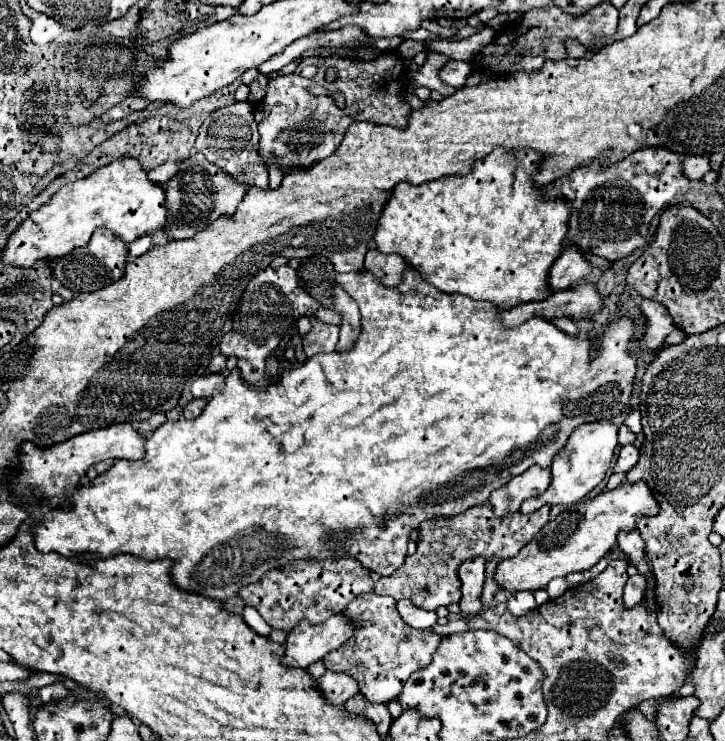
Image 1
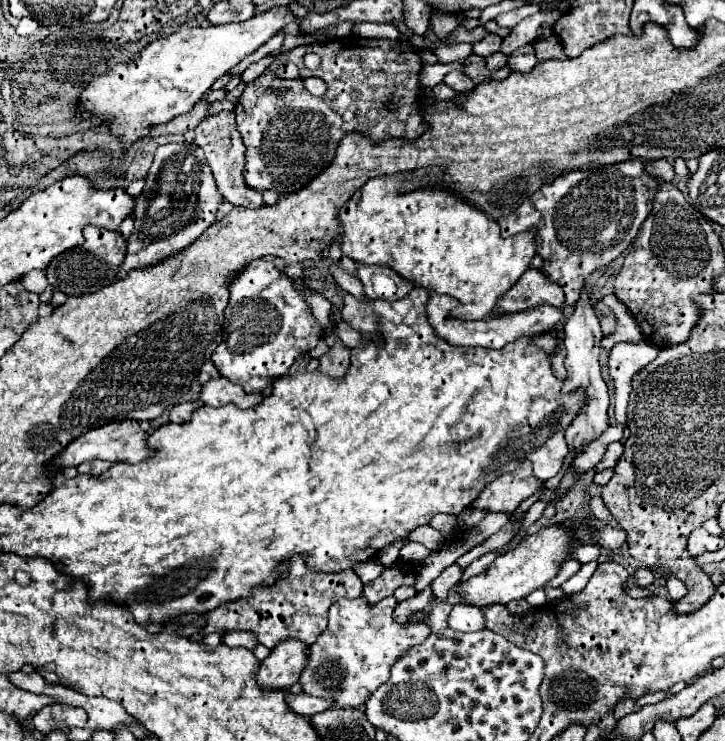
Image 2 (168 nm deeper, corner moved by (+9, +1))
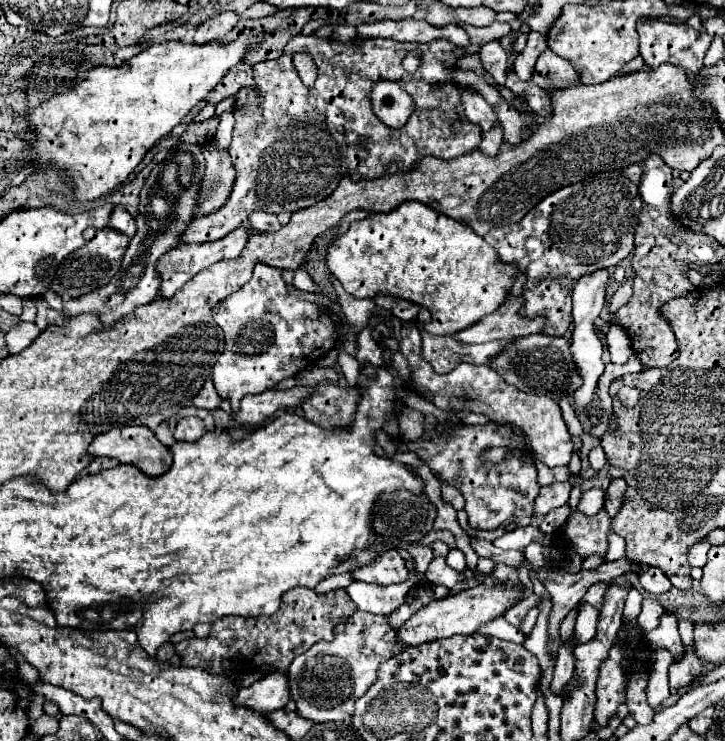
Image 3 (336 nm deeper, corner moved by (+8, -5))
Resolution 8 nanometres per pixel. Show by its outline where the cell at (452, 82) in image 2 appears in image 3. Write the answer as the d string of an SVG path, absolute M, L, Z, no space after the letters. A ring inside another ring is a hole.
M461 90L461 102L463 102L463 108L465 108L465 114L467 114L467 118L473 122L473 124L477 124L477 126L481 126L481 130L485 132L485 130L489 130L489 128L493 128L493 124L497 122L497 118L495 118L495 114L493 114L493 110L491 110L491 106L485 102L485 98L479 94L479 92L475 92L475 90Z

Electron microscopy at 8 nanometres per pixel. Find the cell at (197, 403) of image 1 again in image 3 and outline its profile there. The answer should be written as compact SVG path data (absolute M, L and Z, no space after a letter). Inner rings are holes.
M181 418L175 426L175 440L187 440L187 442L195 442L195 438L201 438L201 434L205 434L205 424L201 418Z

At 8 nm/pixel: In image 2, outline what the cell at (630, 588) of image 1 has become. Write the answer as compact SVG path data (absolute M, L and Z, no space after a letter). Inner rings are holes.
M638 568L634 572L634 582L636 582L636 586L646 588L646 586L650 586L654 582L654 572L650 568Z

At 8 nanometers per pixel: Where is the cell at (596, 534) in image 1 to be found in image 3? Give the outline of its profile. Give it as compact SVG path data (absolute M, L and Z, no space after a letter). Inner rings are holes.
M495 582L495 584L477 584L473 588L465 588L457 594L451 594L443 600L433 600L429 606L421 608L415 618L409 618L405 626L401 626L399 638L407 646L419 646L437 638L449 638L455 634L473 634L477 632L479 626L503 616L511 606L515 606L523 596L523 586L521 584L507 584Z

